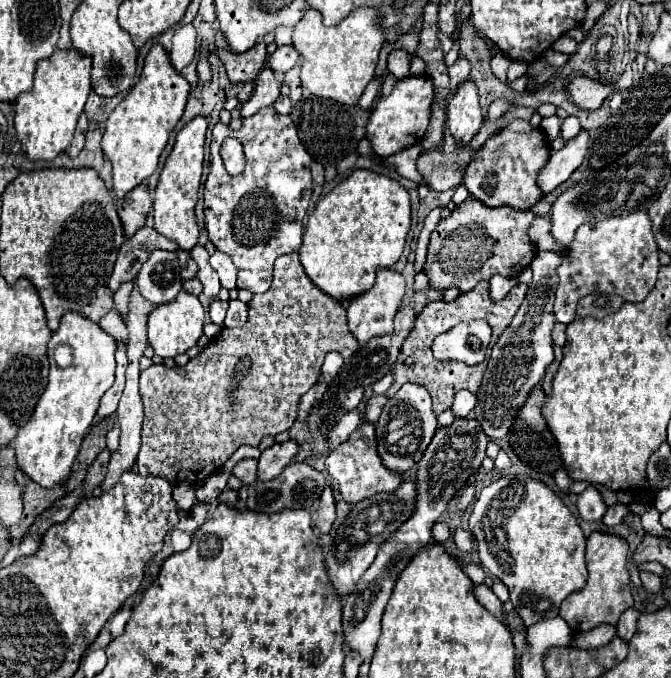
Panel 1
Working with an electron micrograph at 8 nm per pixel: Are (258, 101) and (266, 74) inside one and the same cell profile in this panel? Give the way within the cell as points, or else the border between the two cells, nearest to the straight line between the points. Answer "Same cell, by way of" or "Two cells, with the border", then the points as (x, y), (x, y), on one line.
Same cell, by way of (264, 88)

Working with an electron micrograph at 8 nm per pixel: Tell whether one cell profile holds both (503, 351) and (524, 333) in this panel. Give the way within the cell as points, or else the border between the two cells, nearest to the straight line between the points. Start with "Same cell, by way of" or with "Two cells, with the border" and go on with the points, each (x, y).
Same cell, by way of (519, 347)

